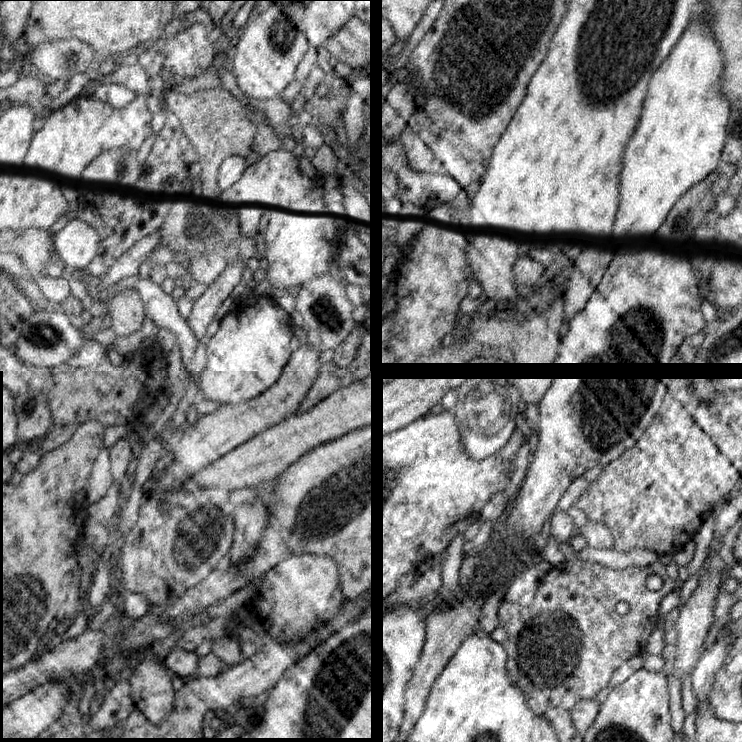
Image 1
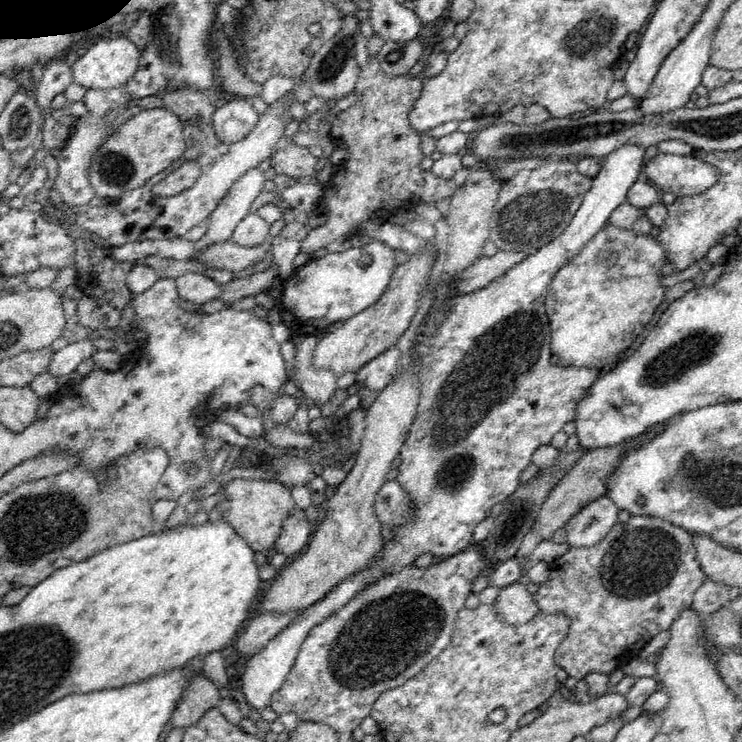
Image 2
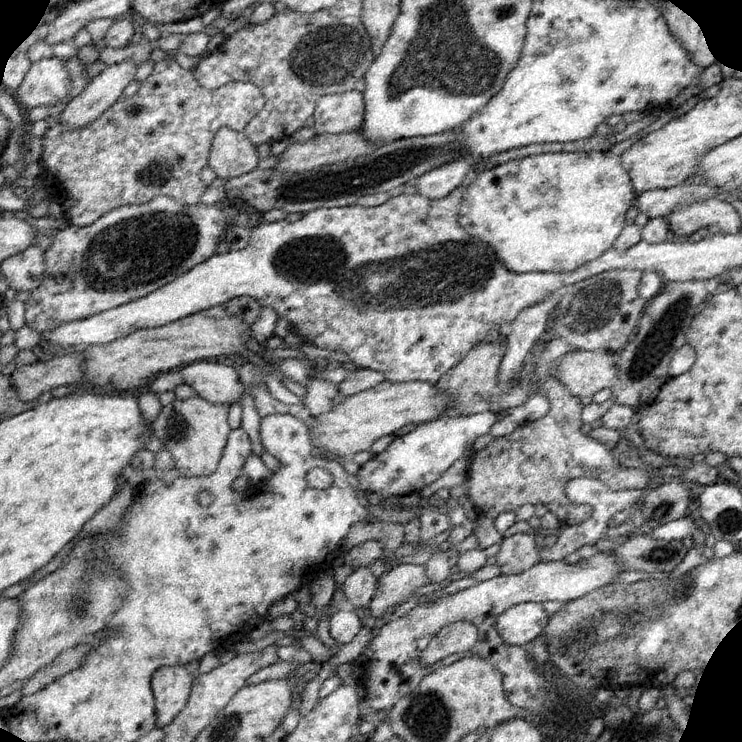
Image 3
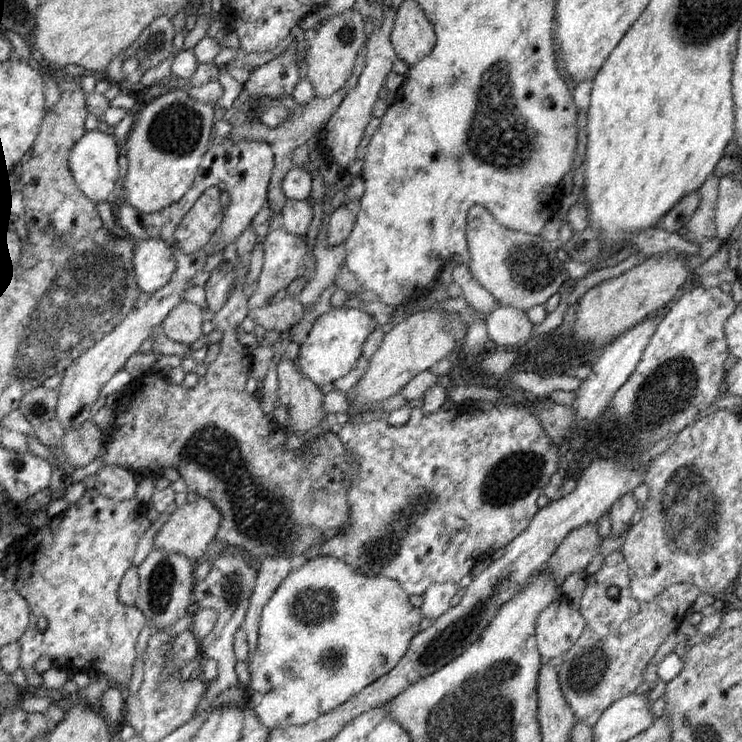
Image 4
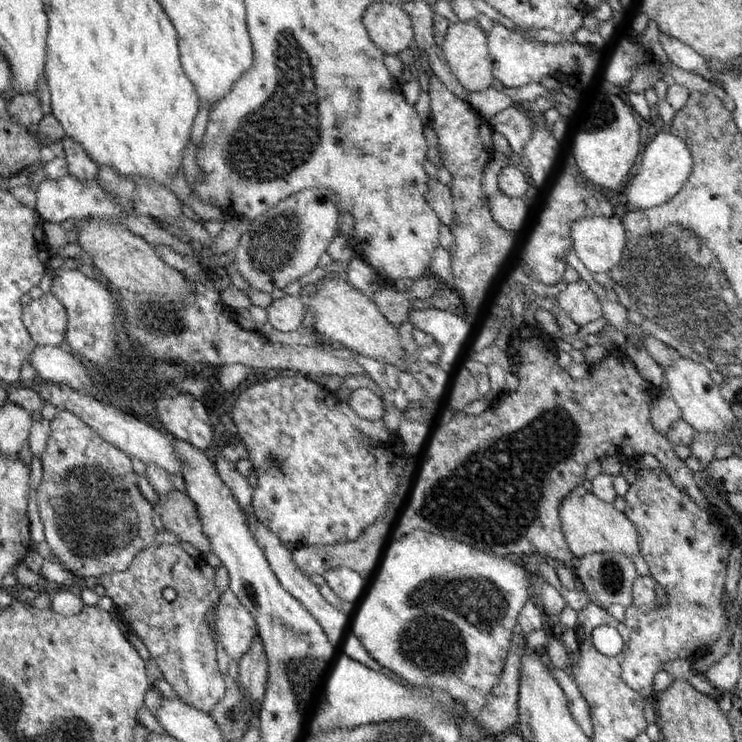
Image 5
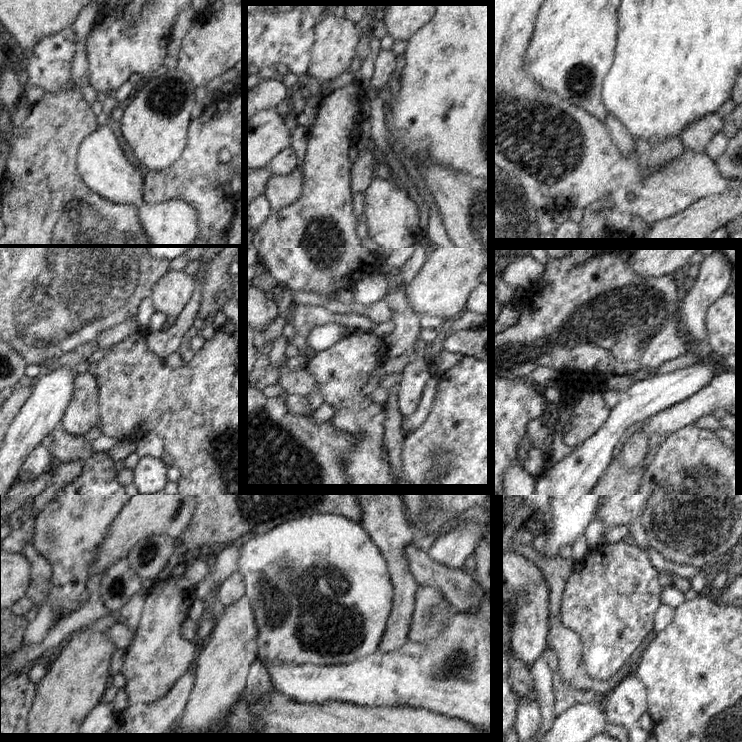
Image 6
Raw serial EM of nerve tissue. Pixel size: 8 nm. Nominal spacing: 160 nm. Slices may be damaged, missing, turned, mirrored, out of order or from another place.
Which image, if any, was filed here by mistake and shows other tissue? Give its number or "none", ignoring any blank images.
none

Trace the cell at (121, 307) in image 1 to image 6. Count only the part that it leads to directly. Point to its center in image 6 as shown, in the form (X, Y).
(172, 294)

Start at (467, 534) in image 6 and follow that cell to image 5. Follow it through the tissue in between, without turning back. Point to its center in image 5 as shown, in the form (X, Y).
(345, 584)

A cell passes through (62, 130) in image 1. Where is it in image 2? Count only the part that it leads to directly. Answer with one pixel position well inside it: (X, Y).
(73, 182)

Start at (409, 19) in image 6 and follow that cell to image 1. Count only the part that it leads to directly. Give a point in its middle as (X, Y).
(356, 44)

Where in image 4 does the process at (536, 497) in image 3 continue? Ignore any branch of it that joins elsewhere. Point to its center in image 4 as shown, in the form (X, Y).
(274, 501)

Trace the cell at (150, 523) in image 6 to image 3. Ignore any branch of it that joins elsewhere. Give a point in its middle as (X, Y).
(584, 371)

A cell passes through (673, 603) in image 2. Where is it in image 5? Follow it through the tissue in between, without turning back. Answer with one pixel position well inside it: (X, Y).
(181, 642)

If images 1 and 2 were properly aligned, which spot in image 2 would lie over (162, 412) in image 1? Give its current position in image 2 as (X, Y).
(406, 186)

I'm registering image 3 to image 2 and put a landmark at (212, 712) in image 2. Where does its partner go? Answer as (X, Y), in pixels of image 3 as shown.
(0, 363)

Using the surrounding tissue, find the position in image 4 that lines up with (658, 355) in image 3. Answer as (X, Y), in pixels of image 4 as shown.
(152, 572)

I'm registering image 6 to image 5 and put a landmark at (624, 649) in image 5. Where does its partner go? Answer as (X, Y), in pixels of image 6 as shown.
(139, 626)

